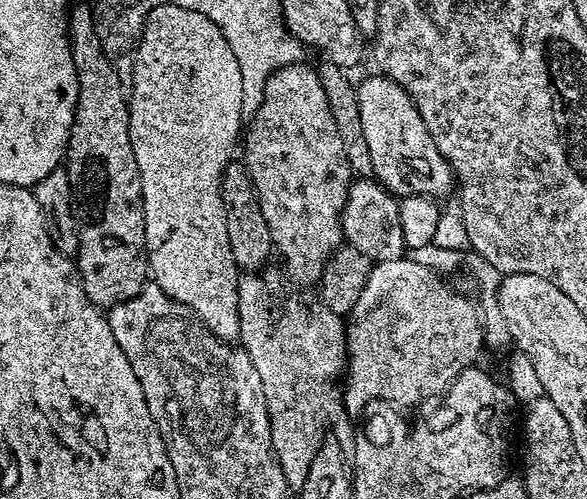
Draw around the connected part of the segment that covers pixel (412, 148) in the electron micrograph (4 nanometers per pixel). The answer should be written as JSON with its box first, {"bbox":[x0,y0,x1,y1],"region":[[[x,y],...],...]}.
{"bbox":[356,74,454,198],"region":[[[375,74],[356,88],[361,110],[362,133],[366,136],[373,162],[371,175],[397,197],[430,196],[441,198],[454,188],[454,173],[448,159],[434,146],[426,122],[418,114],[414,102],[392,80]]]}

